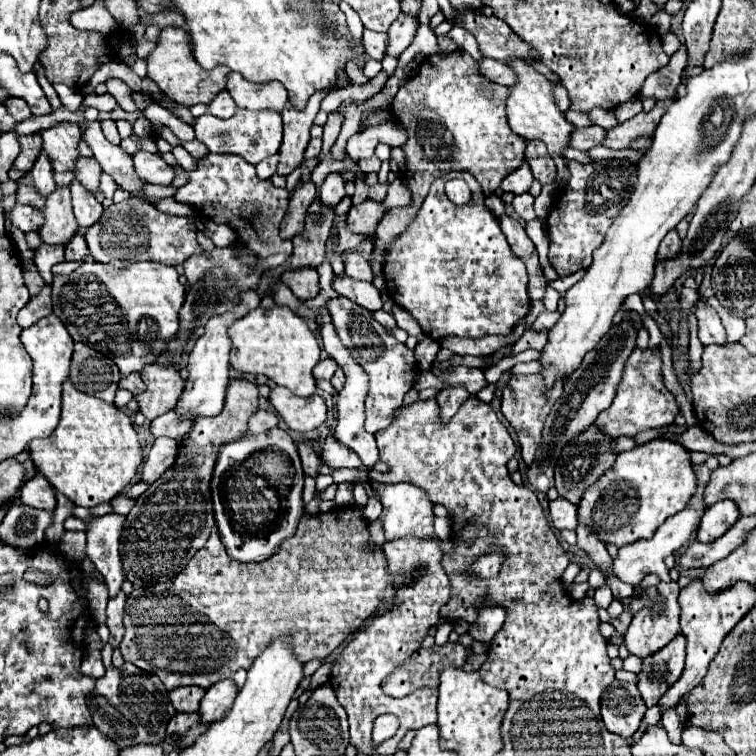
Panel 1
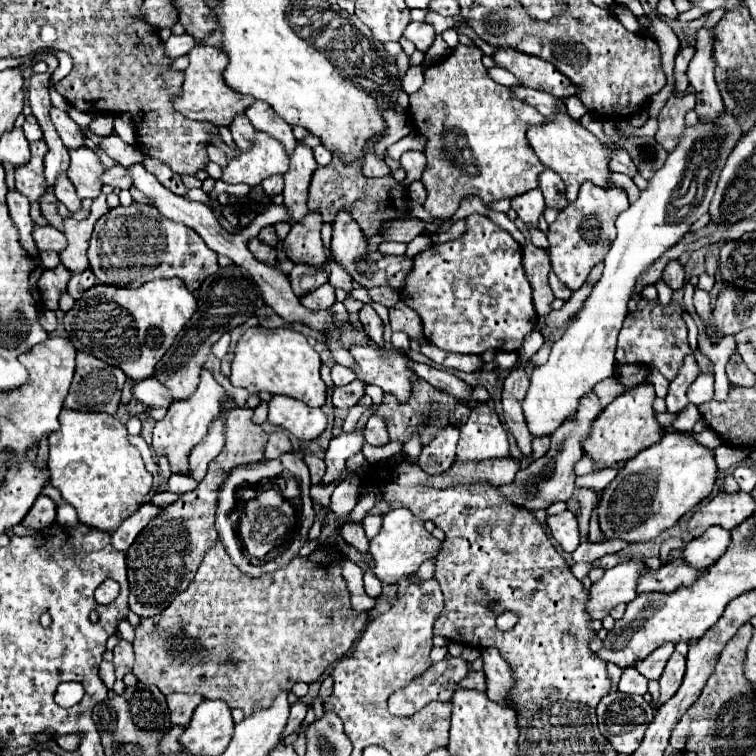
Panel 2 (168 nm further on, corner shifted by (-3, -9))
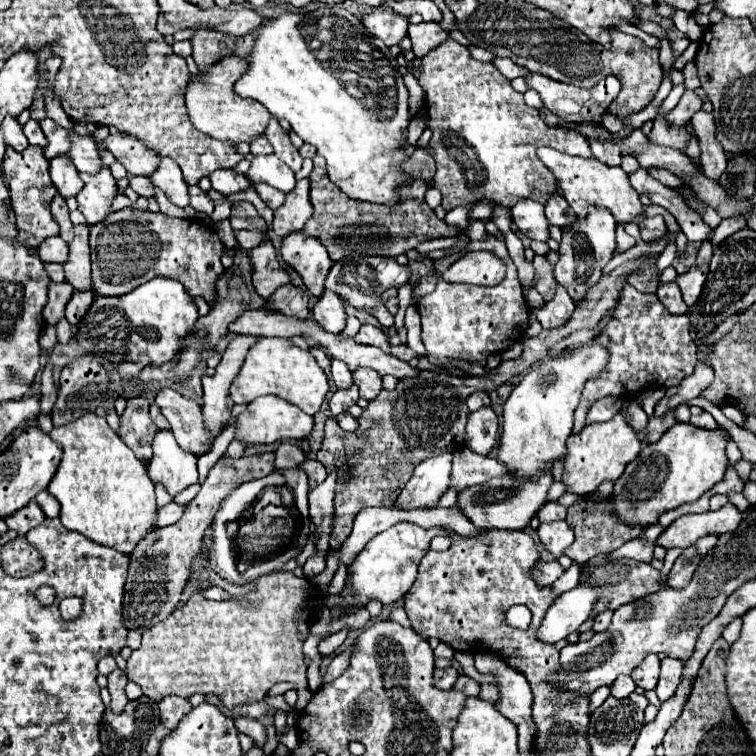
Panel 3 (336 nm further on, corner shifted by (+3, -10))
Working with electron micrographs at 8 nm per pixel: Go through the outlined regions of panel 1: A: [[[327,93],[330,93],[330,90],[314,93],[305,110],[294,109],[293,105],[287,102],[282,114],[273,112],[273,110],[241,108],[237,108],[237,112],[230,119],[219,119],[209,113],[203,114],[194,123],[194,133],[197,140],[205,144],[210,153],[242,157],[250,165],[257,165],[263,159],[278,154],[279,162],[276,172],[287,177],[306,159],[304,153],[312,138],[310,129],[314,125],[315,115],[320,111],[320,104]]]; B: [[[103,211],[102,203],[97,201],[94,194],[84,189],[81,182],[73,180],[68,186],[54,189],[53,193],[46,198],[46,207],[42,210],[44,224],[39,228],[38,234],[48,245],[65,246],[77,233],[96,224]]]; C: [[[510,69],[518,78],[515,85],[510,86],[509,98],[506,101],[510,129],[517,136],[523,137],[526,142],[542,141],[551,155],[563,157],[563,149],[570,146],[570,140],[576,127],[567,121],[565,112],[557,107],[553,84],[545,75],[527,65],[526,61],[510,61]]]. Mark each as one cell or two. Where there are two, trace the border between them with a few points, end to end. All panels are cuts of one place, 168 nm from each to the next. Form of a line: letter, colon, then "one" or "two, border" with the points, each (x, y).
A: two, border (282, 114), (283, 130), (278, 153)
B: two, border (68, 186), (71, 210), (82, 230)
C: one

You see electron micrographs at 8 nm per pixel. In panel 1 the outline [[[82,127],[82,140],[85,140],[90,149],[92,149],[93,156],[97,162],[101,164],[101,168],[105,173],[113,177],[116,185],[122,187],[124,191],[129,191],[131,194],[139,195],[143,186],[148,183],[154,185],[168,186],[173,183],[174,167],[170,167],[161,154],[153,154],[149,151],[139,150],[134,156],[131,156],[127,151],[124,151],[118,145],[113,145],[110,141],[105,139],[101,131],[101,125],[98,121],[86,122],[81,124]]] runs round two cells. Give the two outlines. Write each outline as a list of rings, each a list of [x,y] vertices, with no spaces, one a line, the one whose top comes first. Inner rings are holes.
[[[98,121],[81,124],[82,140],[85,140],[105,173],[113,177],[124,191],[139,195],[148,182],[141,180],[134,169],[133,156],[118,145],[105,139]]]
[[[139,150],[133,156],[134,169],[141,180],[154,185],[168,186],[173,183],[174,167],[170,167],[161,154]]]

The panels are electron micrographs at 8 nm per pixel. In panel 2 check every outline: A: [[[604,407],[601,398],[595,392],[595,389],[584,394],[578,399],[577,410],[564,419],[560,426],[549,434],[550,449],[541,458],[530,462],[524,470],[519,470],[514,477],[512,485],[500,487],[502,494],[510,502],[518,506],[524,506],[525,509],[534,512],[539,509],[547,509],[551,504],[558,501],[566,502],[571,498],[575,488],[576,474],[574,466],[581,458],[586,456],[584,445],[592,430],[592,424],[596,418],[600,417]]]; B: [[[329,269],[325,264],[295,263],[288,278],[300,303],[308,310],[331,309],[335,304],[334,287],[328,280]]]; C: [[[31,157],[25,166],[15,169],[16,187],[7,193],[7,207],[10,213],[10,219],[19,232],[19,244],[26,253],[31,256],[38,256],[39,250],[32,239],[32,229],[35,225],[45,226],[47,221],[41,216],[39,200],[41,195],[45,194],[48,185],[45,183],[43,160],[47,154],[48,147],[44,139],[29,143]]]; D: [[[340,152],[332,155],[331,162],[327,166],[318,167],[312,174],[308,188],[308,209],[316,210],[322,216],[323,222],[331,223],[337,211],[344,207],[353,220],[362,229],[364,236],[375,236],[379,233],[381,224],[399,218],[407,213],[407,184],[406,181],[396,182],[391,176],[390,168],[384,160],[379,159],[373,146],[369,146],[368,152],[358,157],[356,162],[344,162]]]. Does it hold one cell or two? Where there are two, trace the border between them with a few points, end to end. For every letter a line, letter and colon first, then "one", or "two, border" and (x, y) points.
A: one
B: two, border (327, 283), (323, 283), (299, 297)
C: two, border (15, 189), (27, 199), (30, 207), (30, 216), (35, 224)
D: two, border (361, 157), (361, 171), (366, 176), (390, 175)

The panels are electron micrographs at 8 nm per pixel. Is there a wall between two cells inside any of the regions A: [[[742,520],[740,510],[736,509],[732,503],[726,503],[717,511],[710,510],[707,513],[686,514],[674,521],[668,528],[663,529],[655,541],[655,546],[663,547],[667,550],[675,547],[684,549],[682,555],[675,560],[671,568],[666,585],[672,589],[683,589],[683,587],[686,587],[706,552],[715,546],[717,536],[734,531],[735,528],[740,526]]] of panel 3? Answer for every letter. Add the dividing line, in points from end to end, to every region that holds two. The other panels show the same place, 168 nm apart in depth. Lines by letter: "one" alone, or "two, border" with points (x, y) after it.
A: two, border (716, 536), (713, 533), (707, 533), (683, 548)

